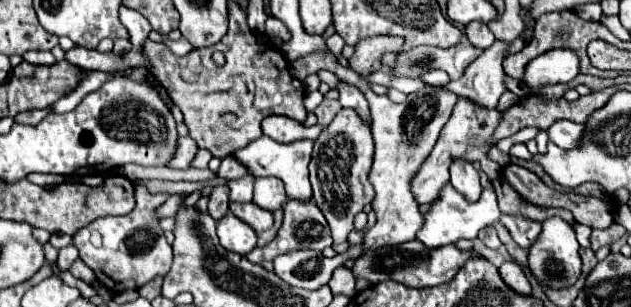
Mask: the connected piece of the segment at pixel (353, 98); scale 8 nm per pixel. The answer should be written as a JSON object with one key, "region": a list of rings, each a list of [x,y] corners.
{"region":[[[339,81],[337,85],[337,91],[339,91],[339,101],[343,107],[351,107],[355,109],[365,121],[371,121],[369,117],[369,105],[367,105],[367,99],[361,95],[361,91],[345,81]]]}

